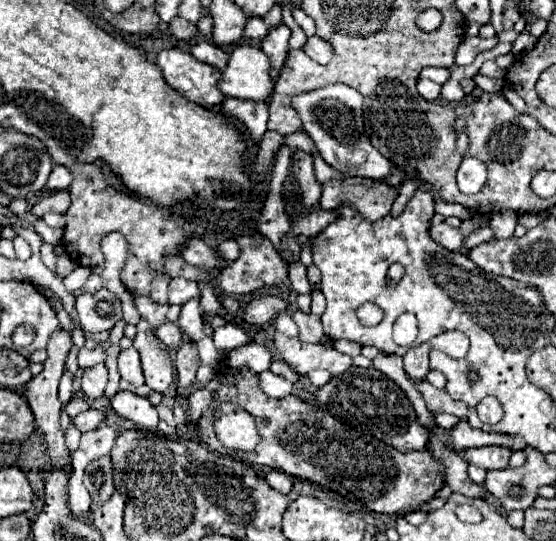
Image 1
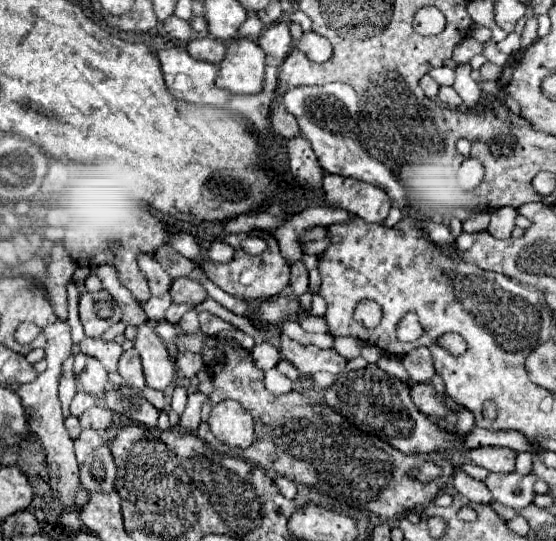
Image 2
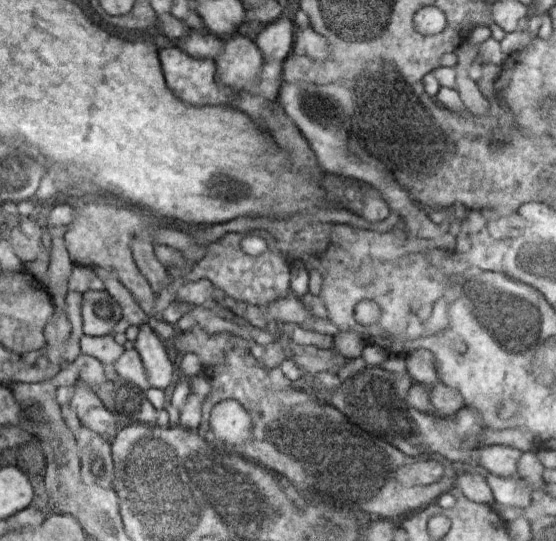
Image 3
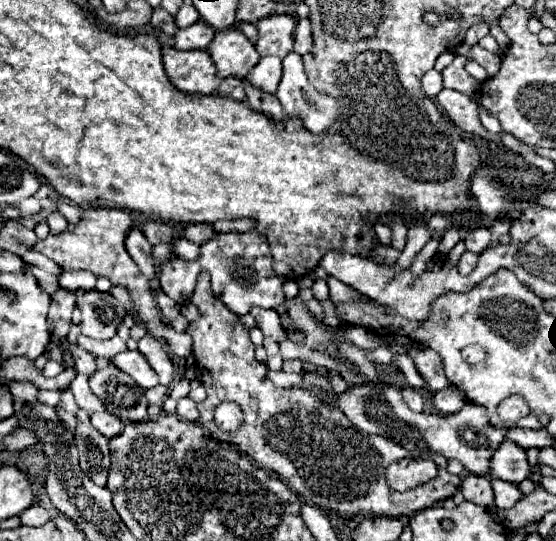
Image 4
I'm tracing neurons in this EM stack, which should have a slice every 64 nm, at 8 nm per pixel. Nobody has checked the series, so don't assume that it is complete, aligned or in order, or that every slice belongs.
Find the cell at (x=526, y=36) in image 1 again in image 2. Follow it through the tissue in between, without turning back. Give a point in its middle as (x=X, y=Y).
(x=529, y=36)

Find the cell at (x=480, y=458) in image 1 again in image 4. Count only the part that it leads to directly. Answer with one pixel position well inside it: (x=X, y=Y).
(x=509, y=463)

